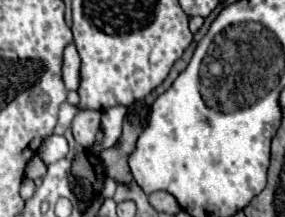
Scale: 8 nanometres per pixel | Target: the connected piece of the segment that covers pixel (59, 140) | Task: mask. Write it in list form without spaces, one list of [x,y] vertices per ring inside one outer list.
[[[52,135],[52,137],[48,137],[42,143],[40,151],[38,151],[38,155],[44,155],[44,163],[46,165],[64,159],[66,153],[68,153],[68,141],[66,141],[64,135]]]

